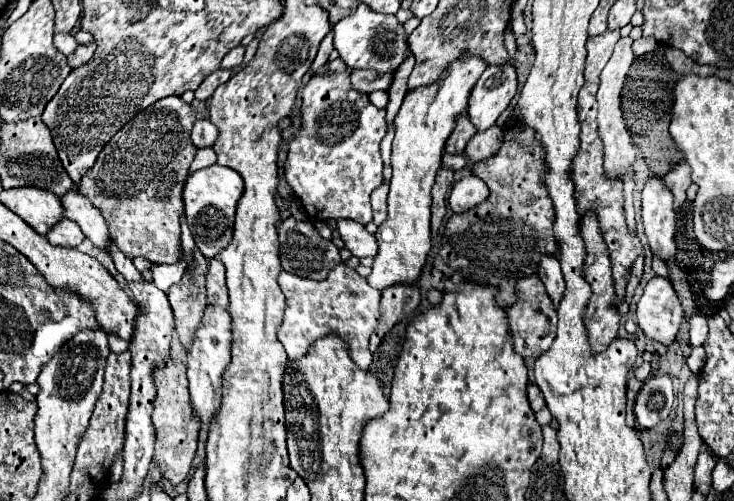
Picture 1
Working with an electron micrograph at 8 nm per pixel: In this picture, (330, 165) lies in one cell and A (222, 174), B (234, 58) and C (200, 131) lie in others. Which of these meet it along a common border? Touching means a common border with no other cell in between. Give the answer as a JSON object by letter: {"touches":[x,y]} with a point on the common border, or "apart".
{"A":"apart","B":"apart","C":"apart"}

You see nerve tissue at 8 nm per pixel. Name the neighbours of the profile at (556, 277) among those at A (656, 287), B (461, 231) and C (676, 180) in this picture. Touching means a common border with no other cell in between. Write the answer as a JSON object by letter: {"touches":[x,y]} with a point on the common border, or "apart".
{"A":"apart","B":{"touches":[541,260]},"C":"apart"}

